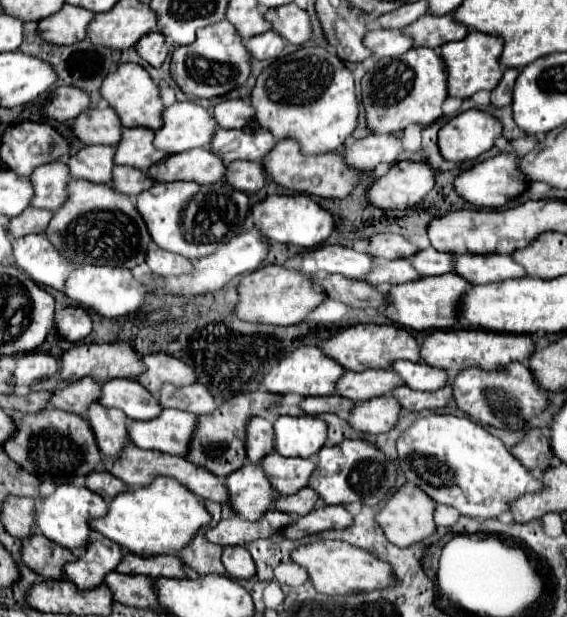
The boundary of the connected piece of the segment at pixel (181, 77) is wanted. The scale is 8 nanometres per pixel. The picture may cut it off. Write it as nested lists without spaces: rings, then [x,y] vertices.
[[[220,20],[212,26],[204,26],[198,32],[196,42],[190,46],[180,46],[172,54],[170,74],[176,86],[184,94],[194,94],[196,98],[214,98],[224,96],[240,88],[250,74],[250,54],[242,44],[236,28],[228,20]]]

